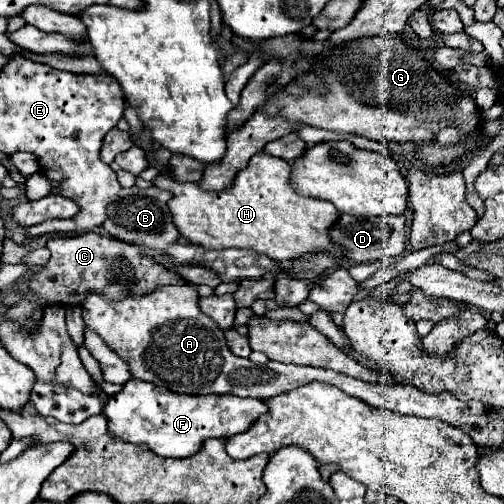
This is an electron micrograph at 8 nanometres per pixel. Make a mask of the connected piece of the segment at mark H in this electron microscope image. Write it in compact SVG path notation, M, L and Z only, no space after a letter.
M267 152L251 156L245 170L237 172L233 184L225 190L201 190L197 182L177 182L167 168L161 168L153 186L173 192L169 210L177 230L203 248L225 250L243 248L269 256L275 262L291 262L309 252L331 252L335 258L343 258L339 248L333 248L327 230L337 220L337 208L331 202L299 196L291 186L291 164L281 158L273 158Z

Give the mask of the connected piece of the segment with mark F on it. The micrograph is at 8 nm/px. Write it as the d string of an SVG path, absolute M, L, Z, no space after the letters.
M129 380L123 390L105 404L103 414L111 436L131 444L145 444L151 452L157 452L157 456L187 458L193 456L207 438L227 438L245 432L267 412L265 408L265 402L257 398L239 398L233 394L177 394L149 382Z

